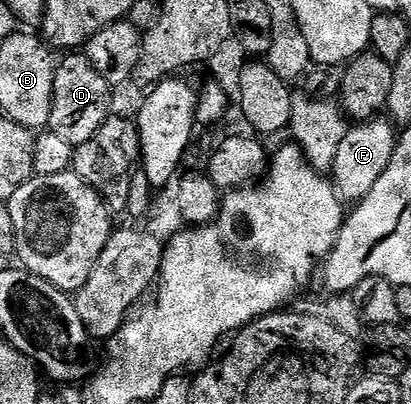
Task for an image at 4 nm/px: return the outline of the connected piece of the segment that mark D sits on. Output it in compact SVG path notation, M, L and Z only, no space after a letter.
M69 54L66 56L69 57L62 64L58 63L53 70L53 105L48 131L63 138L63 142L76 146L90 140L110 115L111 89L107 81L99 78L91 70L84 55Z

